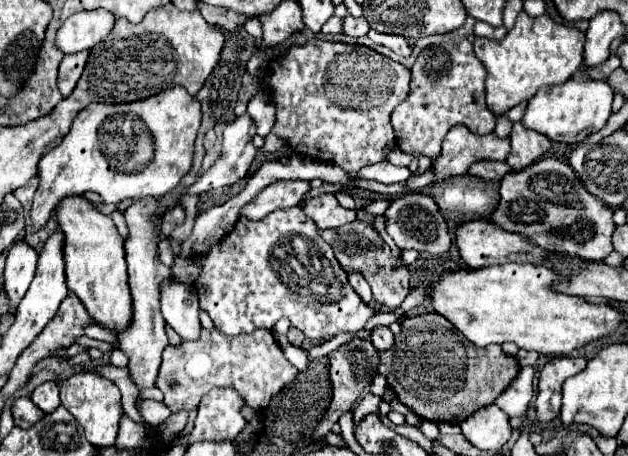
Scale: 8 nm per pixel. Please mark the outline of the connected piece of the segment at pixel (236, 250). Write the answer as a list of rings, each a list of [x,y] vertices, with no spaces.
[[[286,208],[272,212],[258,222],[240,216],[232,232],[228,232],[220,244],[212,246],[206,254],[194,256],[194,264],[200,268],[194,288],[200,300],[200,308],[208,312],[218,332],[228,336],[250,334],[258,328],[272,328],[280,318],[288,318],[294,328],[298,328],[310,340],[328,340],[342,332],[358,332],[376,314],[368,304],[364,304],[352,286],[348,284],[346,272],[334,258],[332,248],[324,244],[316,224],[304,216],[302,208]]]

